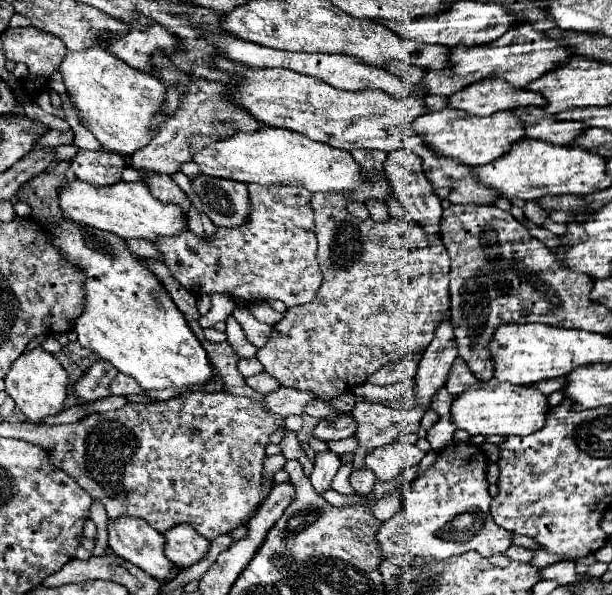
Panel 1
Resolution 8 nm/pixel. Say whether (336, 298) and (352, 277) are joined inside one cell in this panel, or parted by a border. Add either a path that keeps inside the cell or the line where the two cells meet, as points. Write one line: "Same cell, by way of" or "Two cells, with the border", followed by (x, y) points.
Same cell, by way of (341, 280)

